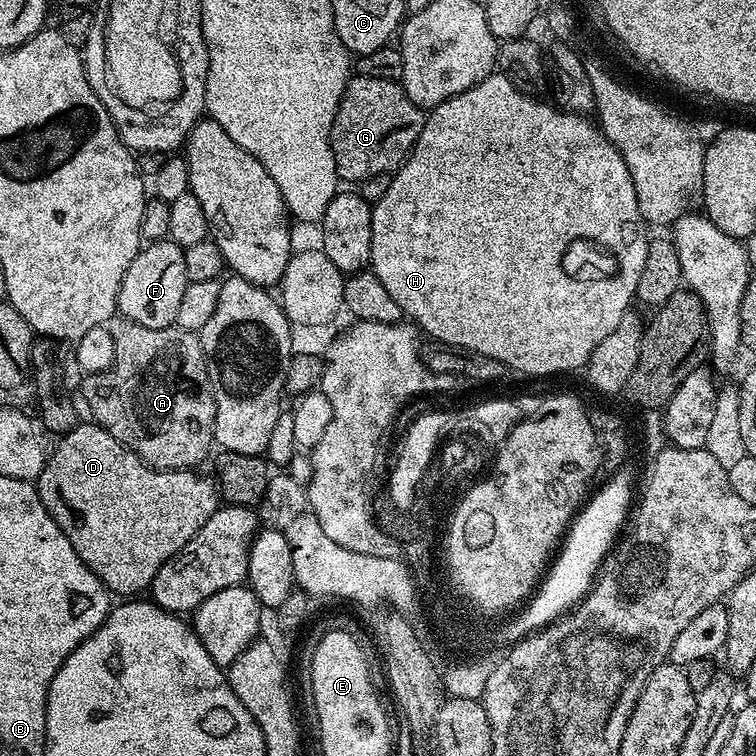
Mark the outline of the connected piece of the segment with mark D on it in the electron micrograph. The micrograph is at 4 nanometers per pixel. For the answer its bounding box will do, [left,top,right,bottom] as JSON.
[35,422,218,598]

